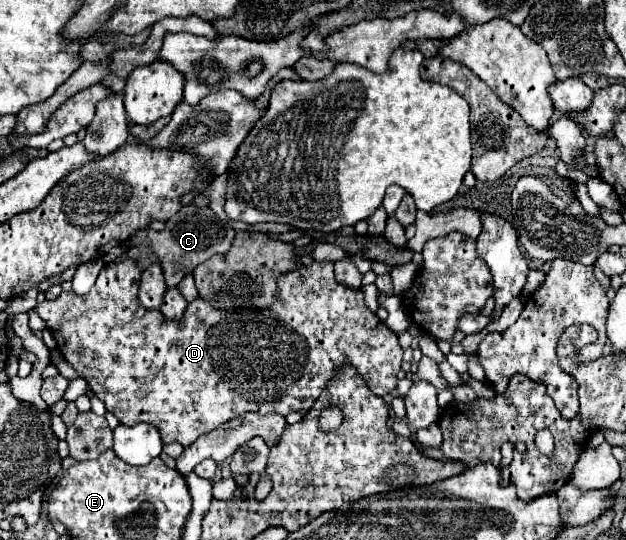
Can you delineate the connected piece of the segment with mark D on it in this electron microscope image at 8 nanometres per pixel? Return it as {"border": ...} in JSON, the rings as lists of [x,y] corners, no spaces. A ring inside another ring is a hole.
{"border":[[[122,259],[118,263],[110,263],[106,265],[94,287],[90,289],[90,293],[86,295],[76,295],[74,291],[62,291],[54,301],[42,301],[36,305],[38,315],[42,317],[42,321],[46,323],[48,331],[54,335],[56,339],[56,349],[62,353],[62,357],[86,379],[86,383],[92,387],[92,391],[96,393],[96,397],[106,405],[106,409],[118,417],[118,421],[122,425],[136,425],[136,423],[150,423],[156,429],[160,429],[160,437],[164,443],[180,443],[182,447],[190,447],[200,435],[214,431],[218,425],[234,419],[234,415],[242,415],[248,411],[254,413],[278,413],[278,415],[288,415],[290,411],[308,411],[314,405],[314,399],[322,393],[322,389],[328,387],[328,381],[334,377],[334,367],[338,367],[338,363],[342,363],[344,359],[350,359],[350,363],[358,369],[358,373],[362,375],[362,379],[368,383],[370,391],[378,397],[386,397],[390,393],[394,393],[396,385],[398,385],[398,371],[400,371],[400,363],[402,363],[402,349],[398,345],[398,335],[394,331],[390,331],[386,327],[386,323],[382,323],[364,303],[364,293],[362,289],[346,289],[346,285],[340,285],[334,279],[334,263],[332,261],[314,261],[310,265],[302,265],[294,271],[286,271],[278,277],[278,293],[276,299],[272,301],[270,307],[266,309],[250,309],[250,313],[242,311],[220,311],[214,309],[208,301],[202,301],[200,297],[194,299],[192,303],[188,303],[186,313],[182,317],[182,325],[176,325],[174,319],[162,317],[162,313],[158,309],[142,309],[140,301],[138,301],[138,281],[142,277],[142,267],[138,261],[134,259]]]}

